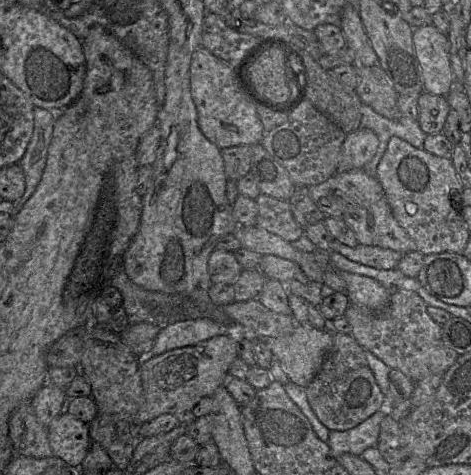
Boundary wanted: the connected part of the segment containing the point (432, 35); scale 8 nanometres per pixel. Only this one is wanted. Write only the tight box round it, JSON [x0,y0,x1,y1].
[412,24,454,96]

